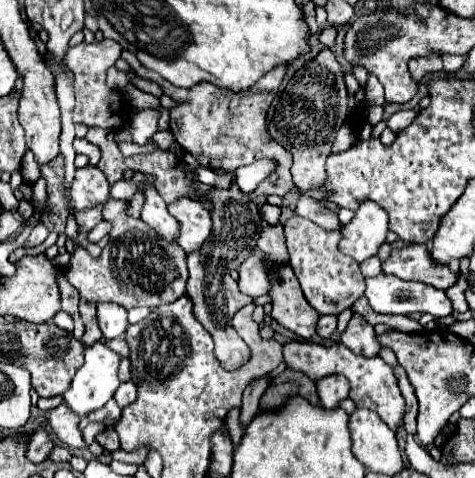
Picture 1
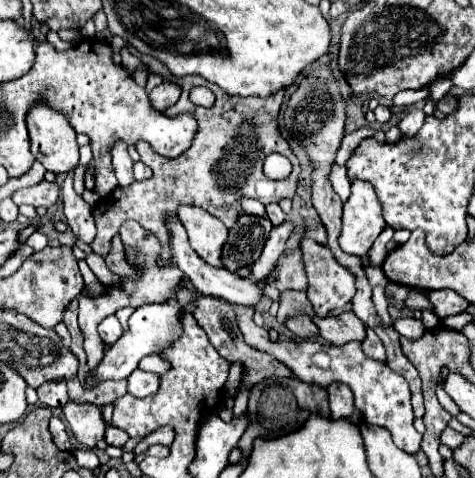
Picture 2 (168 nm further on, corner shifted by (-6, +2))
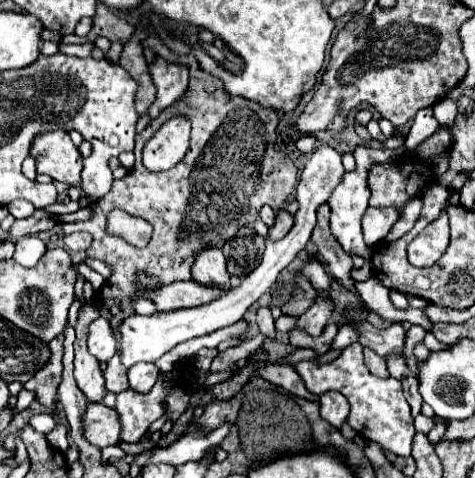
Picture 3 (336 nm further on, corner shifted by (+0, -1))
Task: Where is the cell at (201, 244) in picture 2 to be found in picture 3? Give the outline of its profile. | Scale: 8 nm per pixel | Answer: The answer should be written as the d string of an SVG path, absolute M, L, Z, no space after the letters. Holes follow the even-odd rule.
M210 248L202 252L202 256L198 256L198 260L192 266L192 280L202 286L228 284L230 274L226 270L226 260L222 250Z

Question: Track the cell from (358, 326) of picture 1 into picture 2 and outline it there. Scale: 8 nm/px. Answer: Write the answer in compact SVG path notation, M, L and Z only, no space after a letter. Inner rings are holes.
M366 329L366 339L362 341L362 351L372 357L372 359L378 359L378 361L386 361L386 351L384 351L384 345L380 341L380 337L372 331L372 329Z

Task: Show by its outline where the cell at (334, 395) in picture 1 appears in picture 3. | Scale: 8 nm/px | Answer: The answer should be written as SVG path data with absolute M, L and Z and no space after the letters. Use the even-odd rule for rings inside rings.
M328 392L320 396L320 416L334 428L340 428L346 422L348 412L348 400L342 398L338 392Z

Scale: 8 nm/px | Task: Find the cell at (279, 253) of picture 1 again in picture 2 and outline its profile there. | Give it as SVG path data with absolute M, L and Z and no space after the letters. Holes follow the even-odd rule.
M292 249L292 251L284 253L278 261L278 279L276 279L278 291L286 291L286 289L304 291L306 285L308 285L308 281L306 281L306 273L302 267L300 251Z

